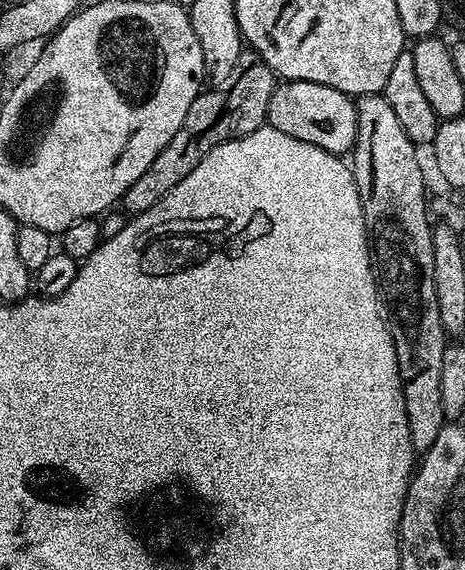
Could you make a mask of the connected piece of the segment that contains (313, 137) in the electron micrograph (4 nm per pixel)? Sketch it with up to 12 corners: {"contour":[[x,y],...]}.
{"contour":[[283,81],[266,122],[346,156],[356,140],[351,95]]}

